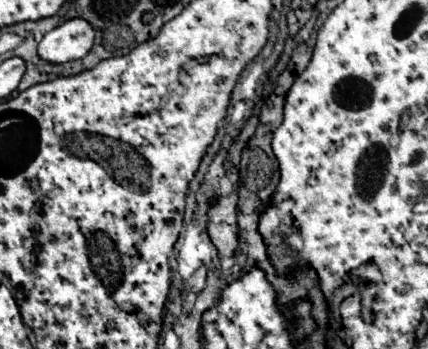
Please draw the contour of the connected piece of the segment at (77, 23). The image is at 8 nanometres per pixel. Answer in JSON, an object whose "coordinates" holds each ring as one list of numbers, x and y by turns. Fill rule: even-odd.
{"coordinates":[[74,18,66,20,62,26,48,32,38,46,38,54,44,60,64,64,70,60,84,58,90,52,92,44,94,44,92,26,82,18]]}

